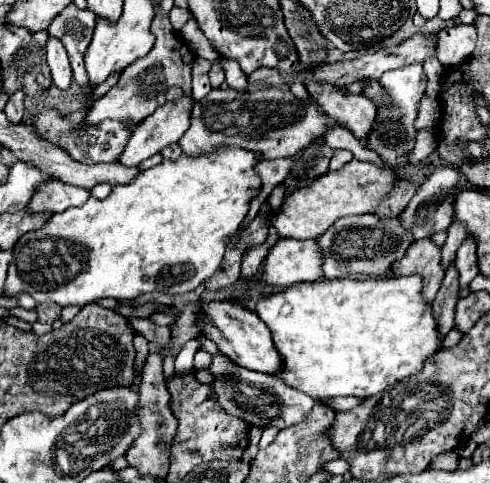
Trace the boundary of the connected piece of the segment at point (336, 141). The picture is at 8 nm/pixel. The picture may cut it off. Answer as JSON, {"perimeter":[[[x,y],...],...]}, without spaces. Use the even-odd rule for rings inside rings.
{"perimeter":[[[333,130],[333,134],[329,134],[329,138],[325,138],[325,142],[331,148],[341,148],[341,150],[349,150],[357,160],[369,160],[369,162],[377,162],[379,166],[383,166],[385,162],[381,162],[377,158],[377,154],[373,154],[373,150],[365,148],[361,144],[359,138],[355,138],[353,134],[349,134],[349,130]]]}

